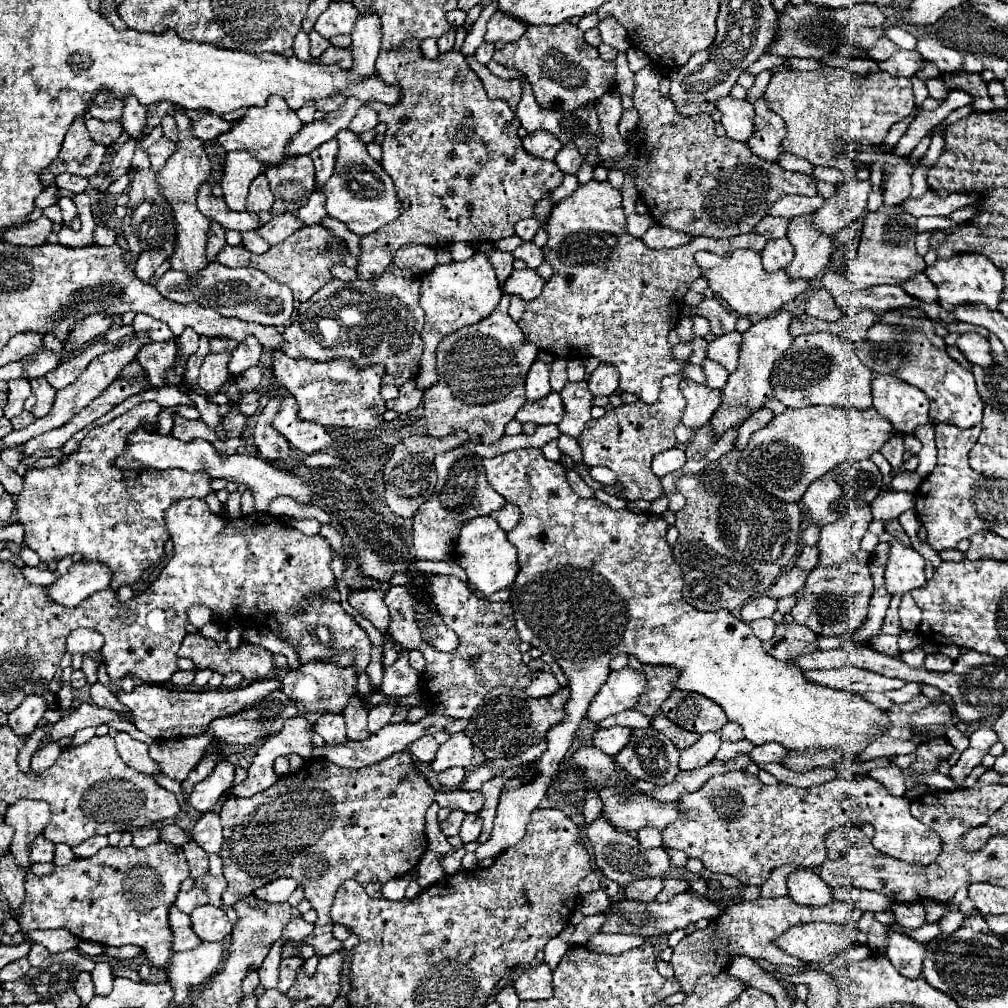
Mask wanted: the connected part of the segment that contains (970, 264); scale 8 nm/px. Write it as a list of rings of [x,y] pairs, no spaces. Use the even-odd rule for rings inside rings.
[[[965,252],[965,254],[951,256],[947,260],[939,258],[933,266],[925,266],[923,274],[935,284],[937,302],[947,312],[951,312],[957,304],[963,304],[963,302],[983,302],[993,310],[1001,302],[999,294],[1003,290],[1003,272],[983,254]]]

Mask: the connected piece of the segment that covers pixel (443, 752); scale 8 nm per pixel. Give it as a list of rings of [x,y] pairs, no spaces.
[[[461,732],[461,734],[453,734],[445,744],[439,746],[439,750],[431,762],[431,768],[435,772],[443,772],[453,766],[467,768],[467,766],[471,766],[471,762],[473,762],[473,744]]]

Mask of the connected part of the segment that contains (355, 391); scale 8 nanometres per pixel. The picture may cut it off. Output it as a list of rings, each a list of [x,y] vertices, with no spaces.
[[[289,358],[289,376],[283,376],[283,386],[293,392],[299,402],[299,416],[321,426],[343,426],[353,430],[379,428],[387,412],[385,400],[379,396],[385,368],[381,364],[369,368],[355,368],[347,358],[327,362],[313,362],[307,358]]]

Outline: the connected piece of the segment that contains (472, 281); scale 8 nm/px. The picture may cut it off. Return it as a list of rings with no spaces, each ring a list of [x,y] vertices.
[[[475,252],[469,260],[463,260],[463,262],[437,264],[431,272],[421,276],[421,308],[425,310],[425,328],[423,328],[425,352],[421,358],[419,376],[415,380],[421,390],[431,388],[439,380],[437,368],[435,368],[435,350],[441,338],[463,326],[469,326],[487,318],[499,304],[501,294],[503,292],[499,288],[495,270],[489,258],[481,252]]]

